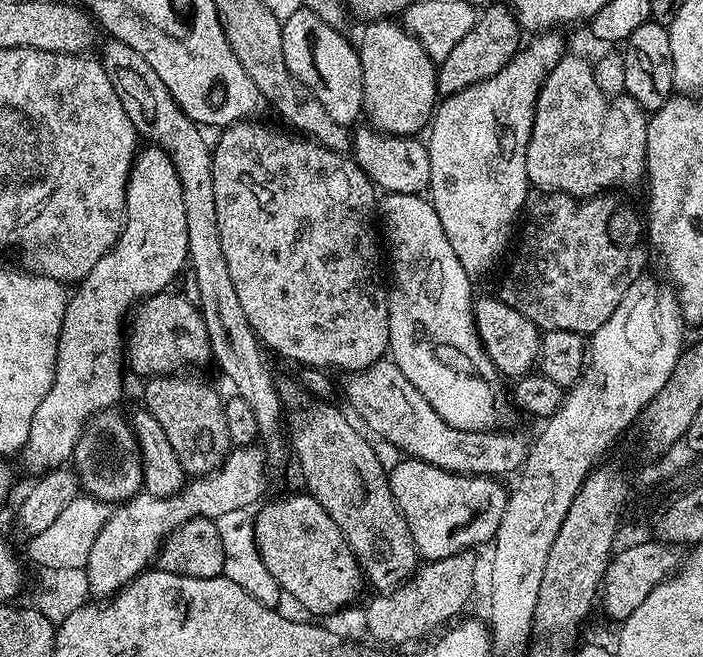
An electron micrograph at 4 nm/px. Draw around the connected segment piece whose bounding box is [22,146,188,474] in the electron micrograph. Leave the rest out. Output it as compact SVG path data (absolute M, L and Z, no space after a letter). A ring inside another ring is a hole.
M144 147L137 151L128 175L124 229L116 239L116 245L105 256L98 258L86 278L75 285L76 293L73 296L71 293L64 305L54 382L50 390L46 390L46 398L38 402L38 410L34 410L28 441L22 449L22 457L36 474L67 465L73 459L80 435L93 415L119 405L116 403L124 392L124 372L126 373L126 317L140 301L165 291L171 285L168 283L183 268L185 271L188 264L186 205L182 202L182 182L178 178L178 170L161 148Z

